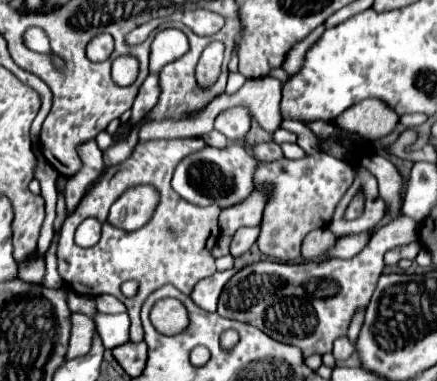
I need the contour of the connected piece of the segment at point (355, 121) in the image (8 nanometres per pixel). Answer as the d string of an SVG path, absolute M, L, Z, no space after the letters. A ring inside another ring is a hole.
M361 100L353 108L347 108L347 112L341 112L339 124L347 132L357 132L359 136L377 142L379 138L387 136L399 122L399 116L395 110L391 110L381 100Z

